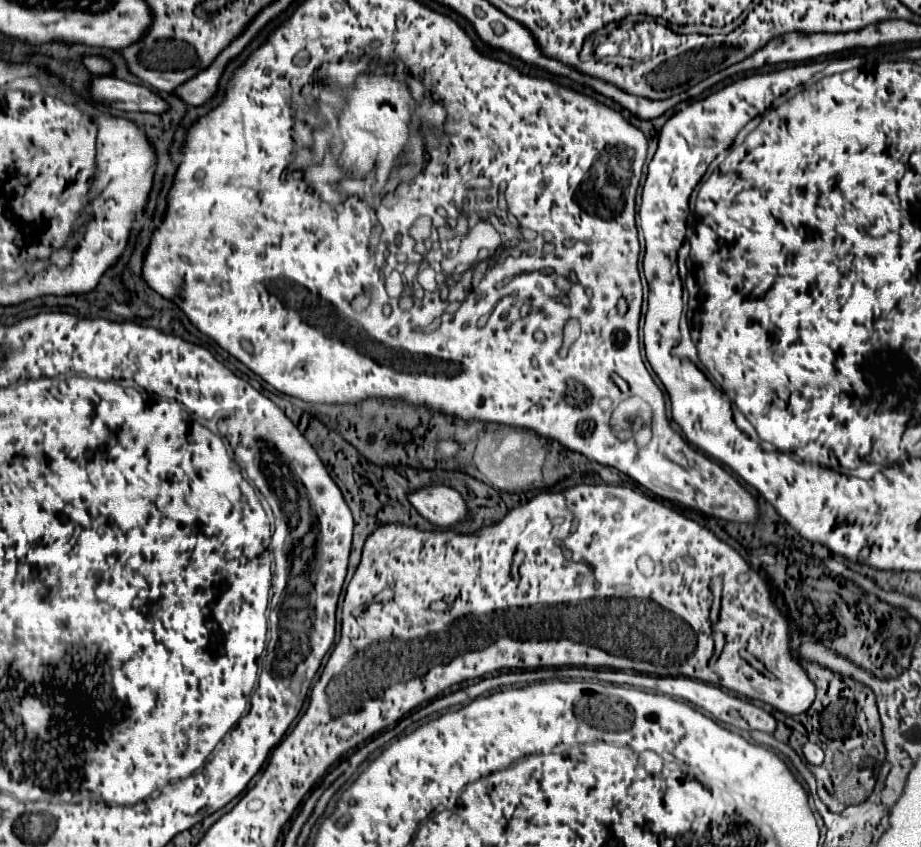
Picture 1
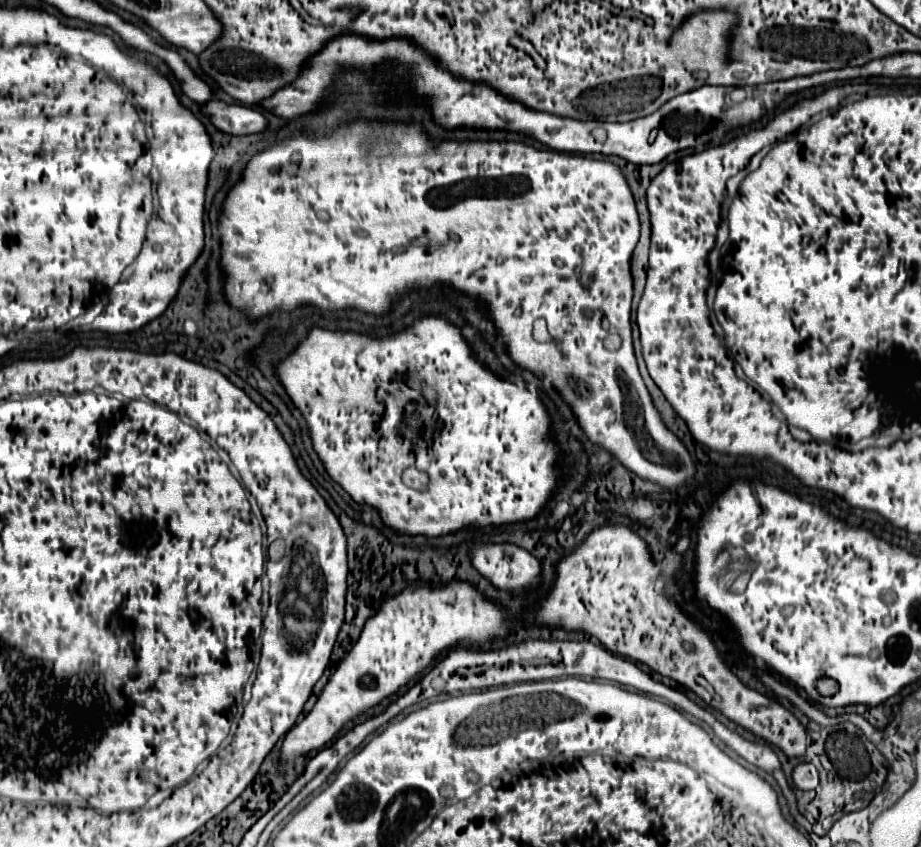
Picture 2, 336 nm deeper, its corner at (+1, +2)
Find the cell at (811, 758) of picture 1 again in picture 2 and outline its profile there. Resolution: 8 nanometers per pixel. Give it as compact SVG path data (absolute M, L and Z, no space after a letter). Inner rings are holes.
M800 762L794 772L792 772L792 778L794 778L794 784L800 788L800 790L812 790L818 786L818 770L814 764L810 762Z

